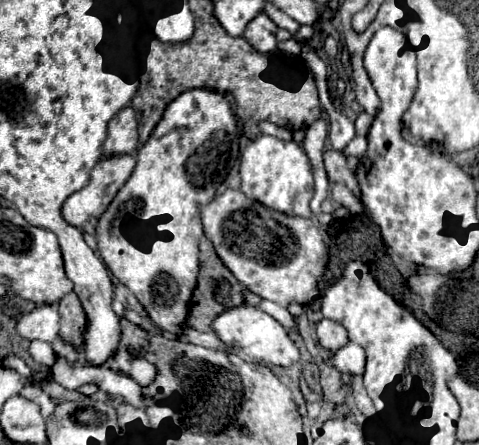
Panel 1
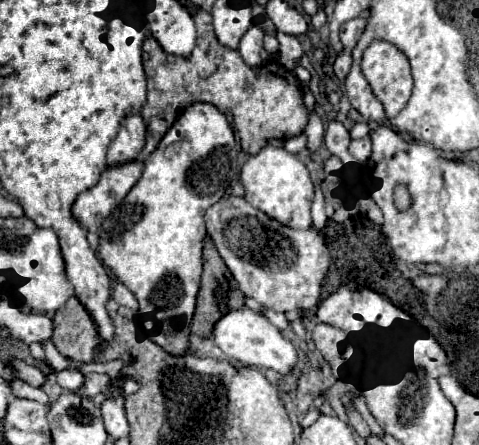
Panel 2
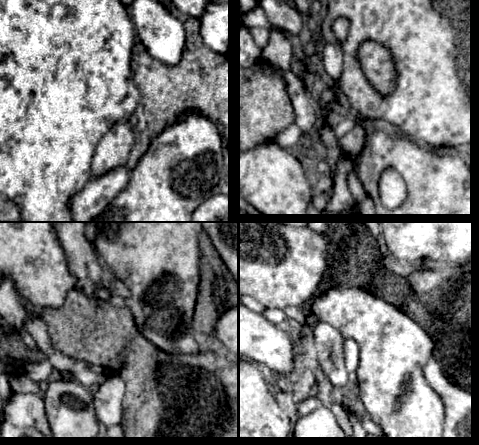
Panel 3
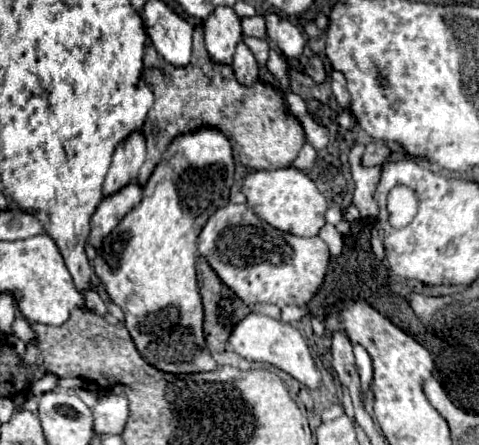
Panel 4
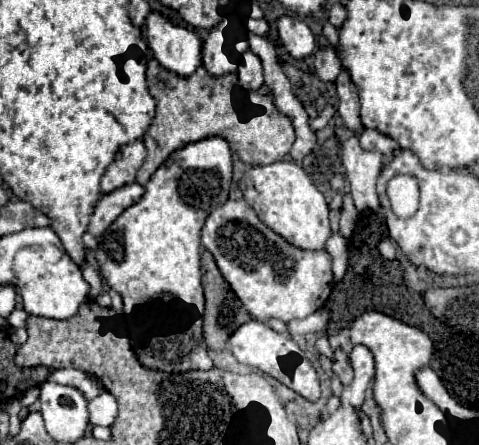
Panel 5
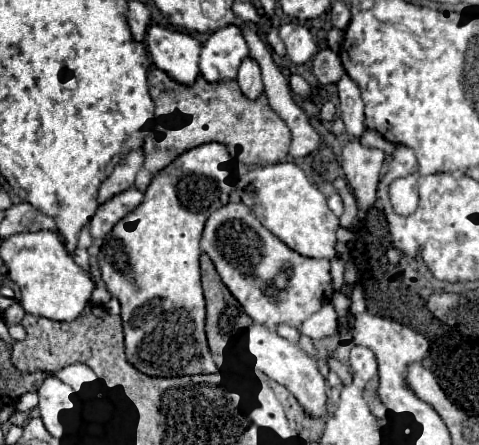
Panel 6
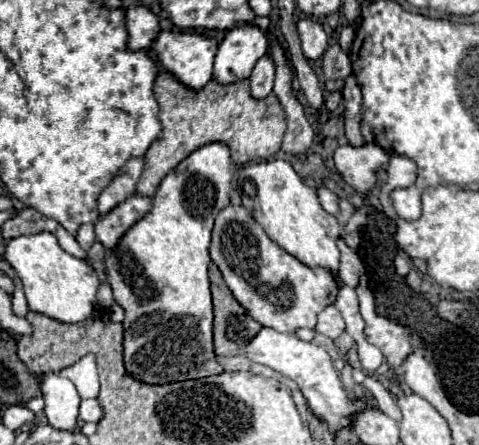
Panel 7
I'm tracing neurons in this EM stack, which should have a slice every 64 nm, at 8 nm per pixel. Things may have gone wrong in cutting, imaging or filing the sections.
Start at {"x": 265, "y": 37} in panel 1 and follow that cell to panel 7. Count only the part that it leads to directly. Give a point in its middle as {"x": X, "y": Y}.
{"x": 262, "y": 78}

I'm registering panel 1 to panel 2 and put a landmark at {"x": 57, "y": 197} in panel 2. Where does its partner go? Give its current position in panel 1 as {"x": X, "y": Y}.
{"x": 51, "y": 200}

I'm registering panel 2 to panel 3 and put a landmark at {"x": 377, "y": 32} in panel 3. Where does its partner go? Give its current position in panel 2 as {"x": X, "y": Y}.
{"x": 387, "y": 41}

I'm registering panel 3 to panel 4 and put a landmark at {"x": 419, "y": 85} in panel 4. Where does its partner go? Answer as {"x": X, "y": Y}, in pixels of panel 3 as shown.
{"x": 411, "y": 69}

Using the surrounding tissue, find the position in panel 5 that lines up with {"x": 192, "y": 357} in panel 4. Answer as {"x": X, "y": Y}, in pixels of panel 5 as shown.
{"x": 185, "y": 348}

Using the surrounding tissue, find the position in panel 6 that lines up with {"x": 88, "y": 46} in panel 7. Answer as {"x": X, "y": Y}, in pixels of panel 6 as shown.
{"x": 96, "y": 42}

